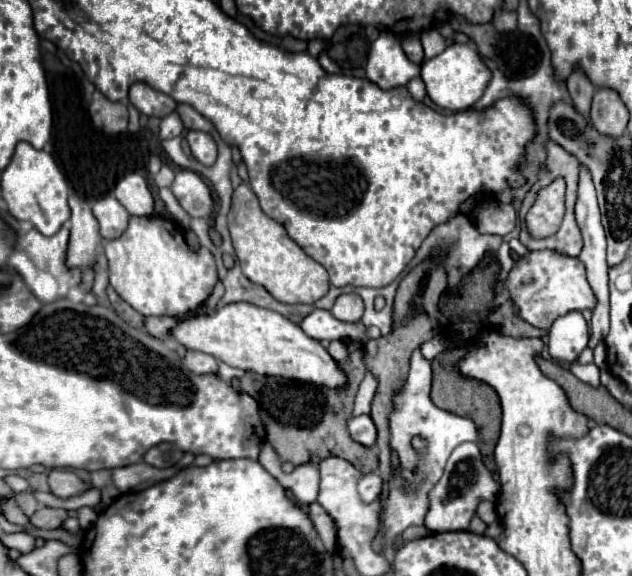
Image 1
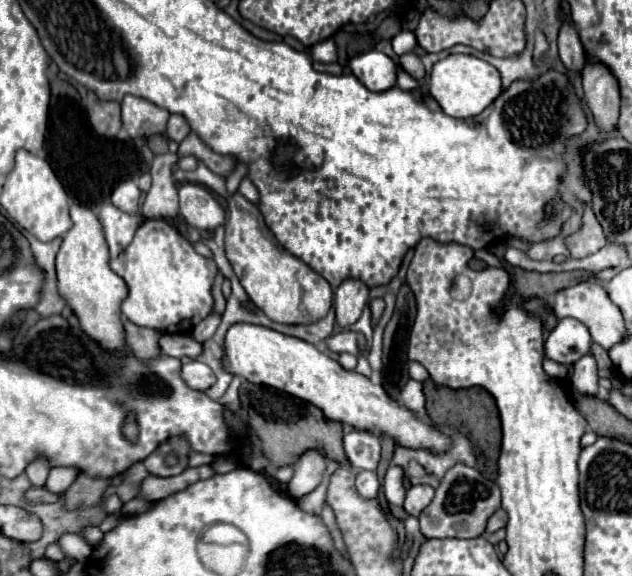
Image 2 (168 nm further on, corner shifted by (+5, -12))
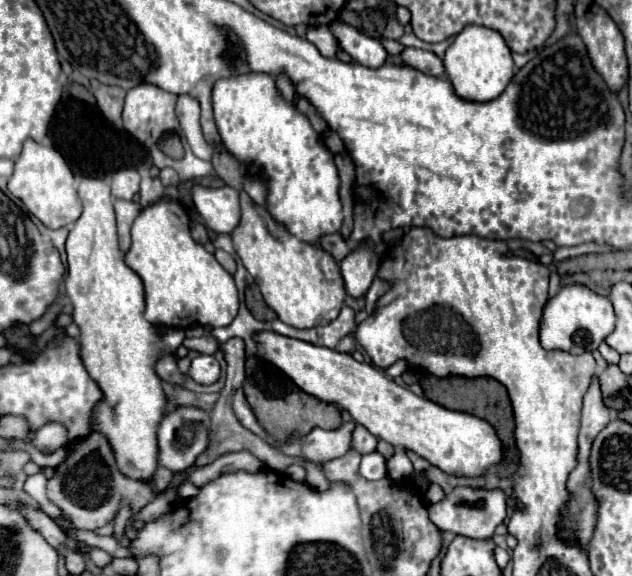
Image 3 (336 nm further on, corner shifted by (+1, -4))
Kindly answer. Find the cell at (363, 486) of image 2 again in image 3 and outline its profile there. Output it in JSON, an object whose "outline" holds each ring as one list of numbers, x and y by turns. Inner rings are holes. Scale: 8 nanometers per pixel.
{"outline":[[378,452,364,454,362,462,360,462,360,474,366,480,380,480,380,478,384,478,386,476,386,460]]}

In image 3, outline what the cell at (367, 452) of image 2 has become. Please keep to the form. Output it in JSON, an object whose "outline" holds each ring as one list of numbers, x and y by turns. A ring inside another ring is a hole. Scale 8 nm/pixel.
{"outline":[[356,424,354,432,352,432,352,446,350,448,360,454,368,454,368,452,376,450,376,444,378,444,378,438,372,436,364,426]]}

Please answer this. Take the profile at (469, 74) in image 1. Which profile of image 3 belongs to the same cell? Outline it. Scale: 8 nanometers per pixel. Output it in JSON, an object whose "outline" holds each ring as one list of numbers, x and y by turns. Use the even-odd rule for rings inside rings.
{"outline":[[466,26,454,38,444,54,444,68,454,92,470,102,490,102,498,98,514,76,514,62,504,38,498,32,482,26]]}

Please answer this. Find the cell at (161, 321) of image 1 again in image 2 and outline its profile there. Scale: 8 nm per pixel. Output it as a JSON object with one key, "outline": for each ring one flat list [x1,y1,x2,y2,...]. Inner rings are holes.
{"outline":[[164,334,160,338,160,348,166,356,174,356,174,358,198,358,202,354,202,344,196,342,190,336,180,336,180,334]]}

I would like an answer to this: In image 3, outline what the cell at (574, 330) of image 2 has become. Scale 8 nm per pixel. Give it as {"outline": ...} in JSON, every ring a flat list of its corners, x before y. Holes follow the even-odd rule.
{"outline":[[564,286,552,300,546,302,540,344,546,350,564,350,570,354,584,354,598,348,598,344,614,330,614,310,606,296,594,294,586,286]]}

